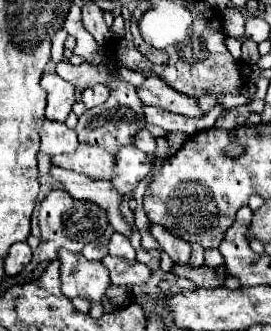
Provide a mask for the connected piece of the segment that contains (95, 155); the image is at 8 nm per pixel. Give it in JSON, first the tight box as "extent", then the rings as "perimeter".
{"extent":[52,145,114,181],"perimeter":[[[80,145],[78,151],[74,151],[74,155],[52,157],[52,165],[88,175],[92,179],[106,179],[106,181],[110,181],[114,173],[114,157],[102,151],[102,147]]]}

